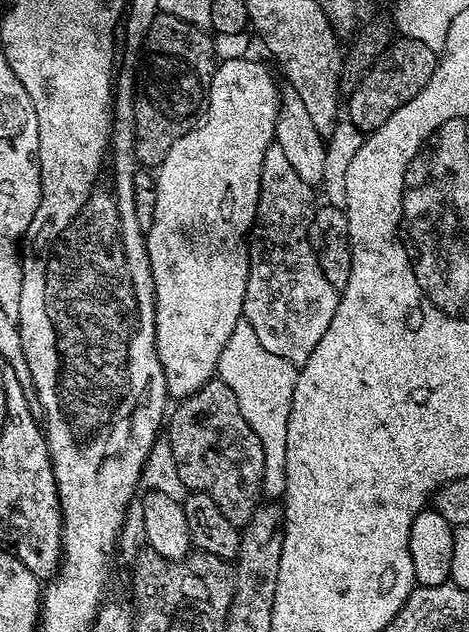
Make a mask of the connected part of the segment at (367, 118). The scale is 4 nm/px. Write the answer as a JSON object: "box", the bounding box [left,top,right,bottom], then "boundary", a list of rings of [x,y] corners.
{"box":[349,36,437,132],"boundary":[[[402,36],[396,37],[383,55],[373,64],[371,71],[364,76],[359,86],[349,95],[351,114],[349,121],[362,132],[370,132],[381,128],[397,108],[409,104],[425,84],[433,76],[437,65],[437,52],[421,40],[413,40]]]}

